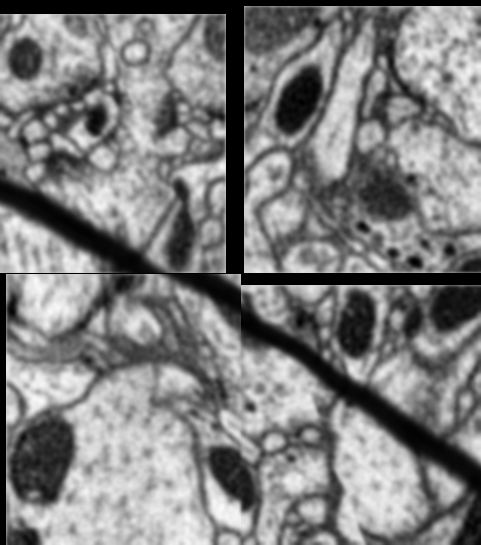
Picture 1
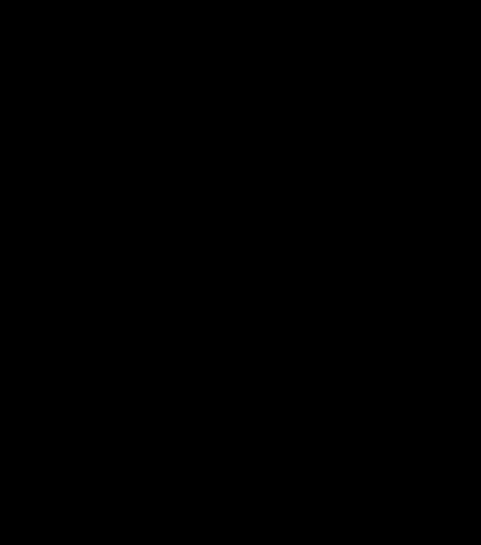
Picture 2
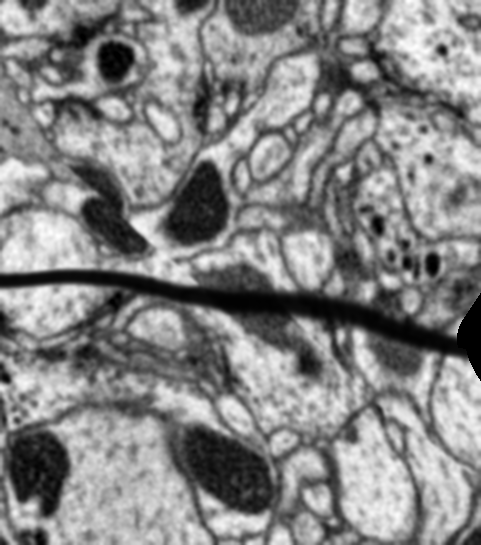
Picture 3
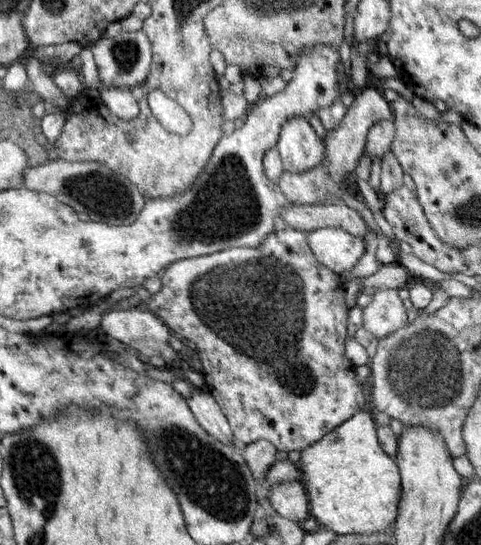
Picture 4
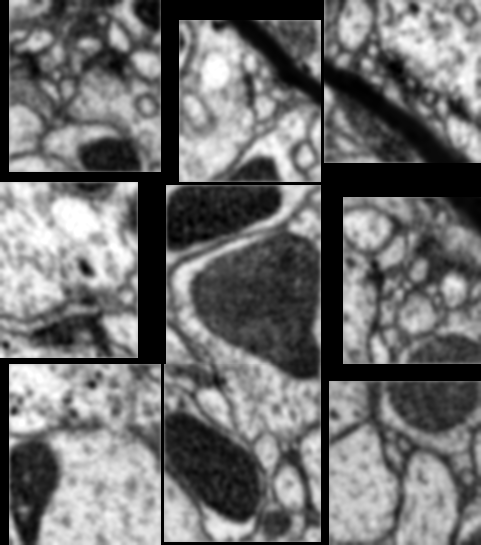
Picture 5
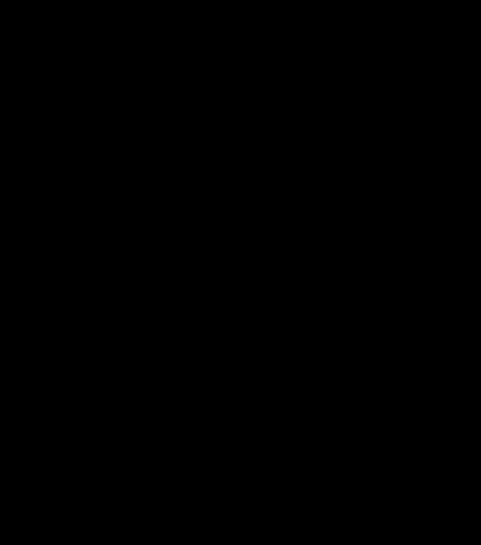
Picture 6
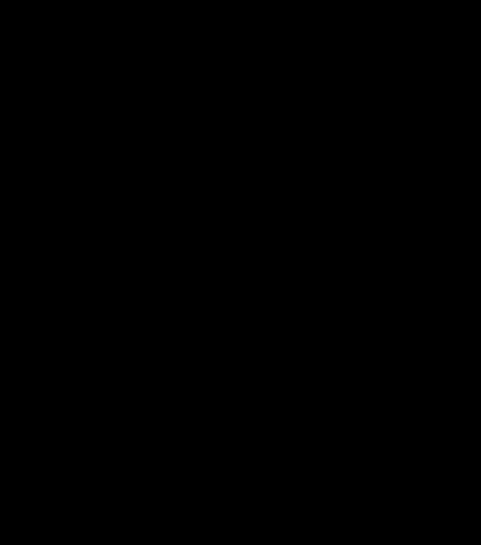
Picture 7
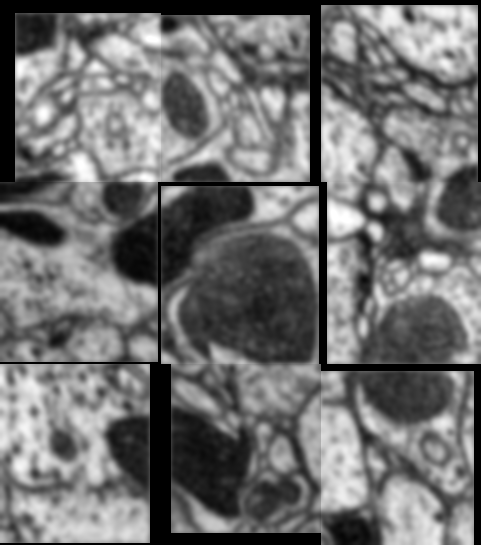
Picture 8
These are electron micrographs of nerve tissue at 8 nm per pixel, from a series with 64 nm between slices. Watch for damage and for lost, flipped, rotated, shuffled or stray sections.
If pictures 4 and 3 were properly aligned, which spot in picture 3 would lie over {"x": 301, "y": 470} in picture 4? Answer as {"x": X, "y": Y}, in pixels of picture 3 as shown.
{"x": 325, "y": 463}

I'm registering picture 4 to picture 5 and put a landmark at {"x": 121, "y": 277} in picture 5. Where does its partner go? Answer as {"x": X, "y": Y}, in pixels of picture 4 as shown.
{"x": 141, "y": 283}

